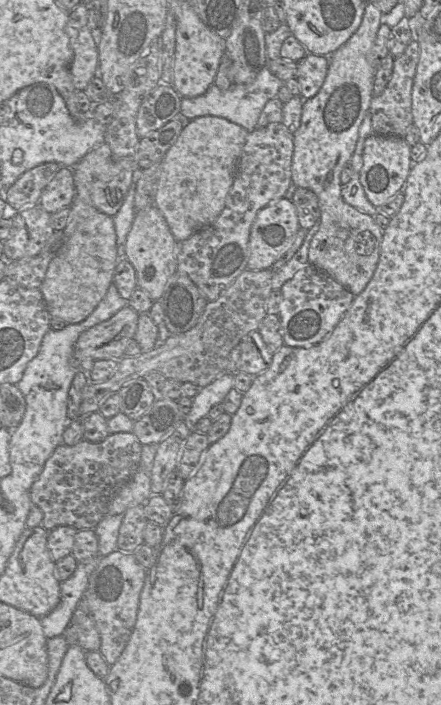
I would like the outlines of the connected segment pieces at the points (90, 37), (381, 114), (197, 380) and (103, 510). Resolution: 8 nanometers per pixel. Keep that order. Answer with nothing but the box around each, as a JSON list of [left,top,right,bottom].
[[66,2,99,91],[369,39,420,137],[80,270,273,418],[30,432,142,531]]

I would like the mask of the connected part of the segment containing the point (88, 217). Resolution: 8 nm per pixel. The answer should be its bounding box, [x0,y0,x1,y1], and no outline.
[39,196,118,324]

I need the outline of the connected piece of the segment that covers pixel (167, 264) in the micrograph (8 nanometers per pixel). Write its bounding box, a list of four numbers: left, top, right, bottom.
[124,205,177,302]

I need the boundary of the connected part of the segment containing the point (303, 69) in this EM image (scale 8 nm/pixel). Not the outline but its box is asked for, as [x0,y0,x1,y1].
[297,53,330,100]

